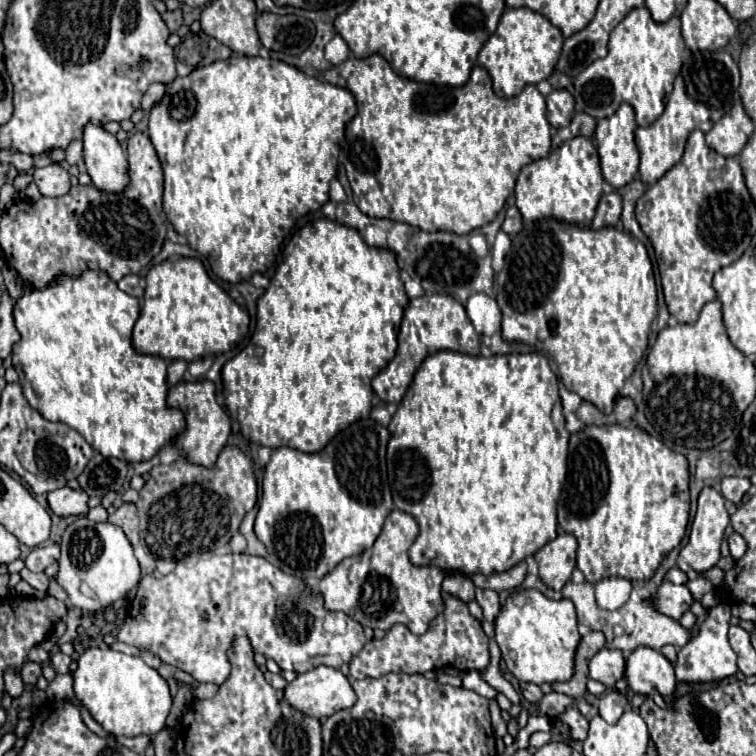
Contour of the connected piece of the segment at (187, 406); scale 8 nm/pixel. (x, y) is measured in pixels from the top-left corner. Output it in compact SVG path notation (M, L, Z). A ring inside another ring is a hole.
M195 380L195 382L179 382L169 388L169 406L181 408L187 418L187 430L175 440L177 448L183 448L187 460L201 466L213 466L219 452L227 444L231 432L231 420L223 406L215 400L215 384L211 380Z

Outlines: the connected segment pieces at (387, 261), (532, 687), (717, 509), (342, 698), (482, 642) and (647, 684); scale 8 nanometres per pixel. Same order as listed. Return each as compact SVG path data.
M329 218L315 220L315 222L307 224L307 226L303 226L301 230L297 230L291 236L291 240L287 242L285 250L283 250L283 262L279 264L279 268L277 268L277 272L275 272L275 276L271 280L271 286L257 300L257 326L255 326L255 332L251 336L249 346L223 366L225 402L227 402L227 408L229 408L231 416L239 420L243 436L247 436L249 440L253 440L257 444L263 444L267 448L291 446L291 448L297 448L301 452L319 452L341 428L347 428L349 424L353 424L353 420L369 416L371 398L373 398L371 380L395 356L397 332L399 332L399 326L401 326L403 312L405 312L407 304L409 304L409 298L405 294L403 280L399 276L399 266L397 266L395 252L391 252L389 248L367 246L365 240L361 238L361 234L355 228L345 226L341 222L335 222L335 220L329 220Z
M521 684L521 696L525 698L525 700L529 700L529 702L539 702L541 700L541 696L543 696L543 692L539 690L539 686L537 684Z
M705 486L705 488L701 490L701 494L699 494L697 514L695 514L693 524L691 524L689 542L687 542L687 544L681 548L681 552L679 552L677 568L681 568L683 572L687 572L687 570L703 572L703 570L713 568L713 566L719 562L719 546L721 546L721 540L723 540L723 534L725 534L727 524L729 524L729 514L727 514L723 496L721 496L715 488Z
M317 666L305 674L299 674L285 688L285 702L313 718L329 718L343 708L351 708L355 704L355 700L357 700L357 696L355 696L355 690L353 690L349 678L341 670L331 668L331 666Z
M443 592L443 612L429 622L429 630L423 636L415 636L405 624L395 624L387 634L377 640L369 640L363 650L351 658L353 678L381 678L385 674L423 674L427 670L441 670L445 666L457 672L481 670L489 664L489 638L481 624L469 614L469 608L457 596Z
M639 646L627 656L625 680L633 692L643 696L655 690L663 696L673 694L677 682L671 662L649 646Z

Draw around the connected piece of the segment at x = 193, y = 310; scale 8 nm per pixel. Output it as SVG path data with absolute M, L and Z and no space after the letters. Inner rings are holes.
M177 258L175 262L161 262L145 276L145 300L141 316L133 328L133 346L141 354L161 356L165 360L187 360L193 362L201 356L215 356L229 352L249 332L249 314L243 310L223 288L219 288L207 274L205 266L197 258Z

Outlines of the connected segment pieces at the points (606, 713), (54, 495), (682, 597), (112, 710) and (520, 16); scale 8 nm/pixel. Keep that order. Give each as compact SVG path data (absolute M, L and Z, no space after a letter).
M611 688L611 690L607 690L607 692L597 700L599 716L601 716L605 722L615 724L615 722L621 718L621 714L625 712L627 704L629 704L629 702L627 702L625 694L621 694L619 690Z
M69 486L53 490L47 494L49 500L49 508L57 514L57 516L71 516L71 514L87 514L87 500L89 496L83 490L73 490Z
M667 580L661 582L661 586L657 588L657 592L653 596L653 608L659 610L661 614L669 616L669 618L675 618L675 620L685 610L689 610L691 602L693 602L693 596L691 596L691 592L687 590L685 584L675 586L675 584L667 582Z
M93 646L79 656L77 664L79 666L73 674L75 696L105 732L117 736L155 736L165 728L165 718L171 710L167 680L157 670L147 666L139 656L127 656L111 648Z
M507 8L499 20L499 26L495 30L495 36L491 36L485 46L479 52L479 64L491 74L493 80L493 90L497 96L515 96L519 94L527 84L539 84L541 80L549 78L551 72L555 70L555 64L563 52L563 34L557 26L553 26L545 16L539 12L533 12L529 8Z

